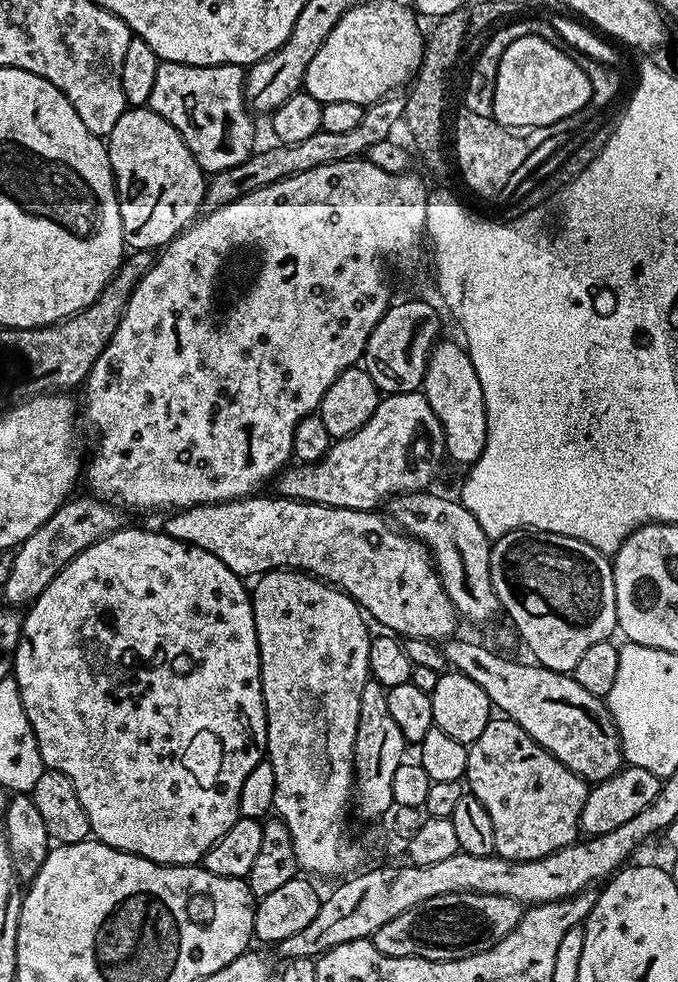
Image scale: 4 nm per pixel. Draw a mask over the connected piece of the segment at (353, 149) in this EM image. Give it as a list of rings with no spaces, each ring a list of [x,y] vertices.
[[[389,94],[383,100],[375,100],[365,107],[362,122],[358,122],[354,130],[346,130],[343,134],[318,131],[311,134],[310,138],[306,138],[306,142],[276,146],[276,149],[268,148],[265,152],[253,151],[252,155],[246,158],[246,162],[230,170],[215,173],[207,181],[204,189],[204,204],[208,206],[229,204],[237,200],[239,196],[245,196],[254,190],[270,186],[282,178],[302,174],[302,170],[310,170],[314,166],[326,166],[339,160],[355,160],[367,153],[370,146],[389,139],[395,133],[392,131],[395,130],[396,124],[398,128],[403,118],[404,96]]]

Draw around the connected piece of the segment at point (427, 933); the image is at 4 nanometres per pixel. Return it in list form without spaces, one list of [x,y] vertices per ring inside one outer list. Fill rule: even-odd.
[[[446,892],[436,898],[426,898],[418,906],[410,906],[406,914],[390,918],[371,936],[373,946],[394,958],[426,958],[427,960],[457,960],[490,950],[514,926],[522,915],[519,900],[486,892]]]

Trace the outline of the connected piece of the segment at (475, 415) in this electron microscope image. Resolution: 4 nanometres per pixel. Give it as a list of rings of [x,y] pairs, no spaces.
[[[439,341],[430,351],[422,391],[431,409],[438,415],[444,430],[444,445],[447,457],[470,466],[485,448],[488,433],[488,415],[485,412],[485,395],[478,381],[477,370],[467,349],[454,342]]]

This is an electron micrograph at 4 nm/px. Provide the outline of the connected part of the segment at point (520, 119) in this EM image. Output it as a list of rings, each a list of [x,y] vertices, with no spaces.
[[[527,36],[506,46],[506,54],[502,54],[496,71],[491,115],[502,127],[527,130],[550,126],[562,118],[570,118],[570,114],[591,102],[590,78],[559,43],[551,44],[550,41],[542,36]]]

